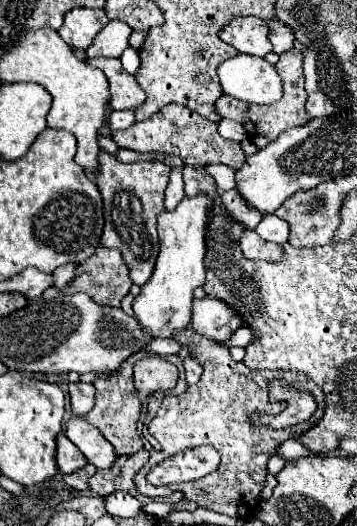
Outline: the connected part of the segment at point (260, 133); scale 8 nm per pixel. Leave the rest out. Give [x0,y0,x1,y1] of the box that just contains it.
[216,49,310,149]

